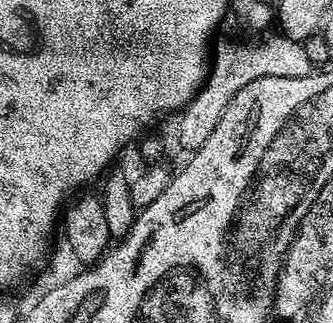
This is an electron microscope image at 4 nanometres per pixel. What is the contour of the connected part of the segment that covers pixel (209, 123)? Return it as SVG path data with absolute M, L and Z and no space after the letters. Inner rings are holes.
M275 34L262 42L254 42L252 44L244 44L242 42L222 42L215 45L212 61L209 67L206 81L203 83L198 94L193 101L185 107L178 120L180 120L180 128L178 130L178 138L181 146L186 149L186 152L193 152L200 149L204 141L212 136L213 129L219 124L221 116L224 114L225 108L235 98L236 93L240 92L241 88L246 88L248 84L254 80L258 80L265 76L283 76L283 77L300 77L313 73L314 67L311 60L308 59L306 47L301 42L292 41L291 38L283 34Z

